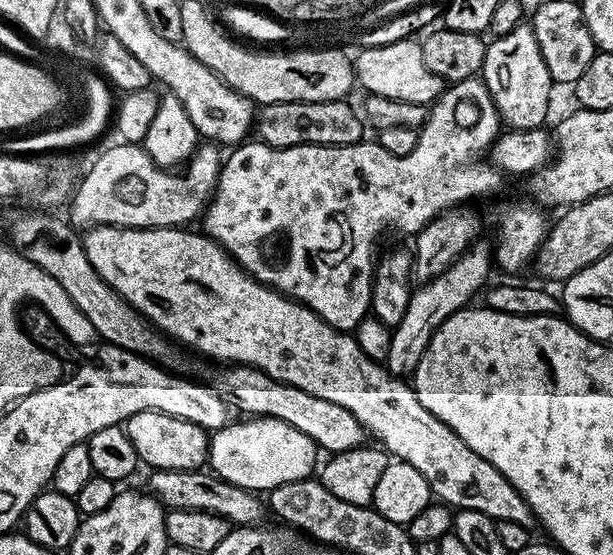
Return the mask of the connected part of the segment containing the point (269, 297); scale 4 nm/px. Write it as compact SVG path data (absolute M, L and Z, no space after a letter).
M102 224L96 228L86 229L82 233L82 237L85 254L89 258L89 262L93 262L93 270L97 270L97 274L101 274L101 278L105 278L105 282L109 287L117 290L117 294L121 294L121 298L125 302L133 305L146 320L150 320L156 328L162 330L172 340L182 345L184 349L190 350L192 353L200 352L201 355L208 356L211 360L219 360L215 362L226 362L228 365L247 364L251 368L259 368L261 371L270 374L275 380L285 382L289 386L297 386L317 398L325 398L325 402L337 402L337 406L345 406L345 410L349 410L349 414L353 414L370 435L372 432L380 440L376 441L395 460L404 460L409 466L413 466L413 470L421 470L421 474L425 474L425 482L429 482L431 495L436 501L442 502L455 510L460 508L464 508L465 510L481 510L481 514L485 514L496 522L500 520L517 522L521 526L525 526L528 530L536 527L537 521L531 513L531 508L525 502L525 498L521 498L518 490L511 485L509 478L505 478L505 474L501 474L501 470L497 470L497 466L485 462L485 458L481 458L481 454L474 452L452 428L445 426L441 422L441 418L437 418L429 410L425 410L425 406L421 406L421 402L417 398L414 387L406 379L395 376L392 372L387 371L386 367L380 361L368 360L367 355L361 350L361 346L356 342L354 335L337 331L336 328L329 326L313 310L305 307L304 304L299 304L295 300L289 299L282 292L276 292L275 289L267 284L263 284L259 280L254 280L216 240L212 240L210 236L200 234L198 231L196 231L197 233L187 231L191 230L183 226L178 228L118 228L112 224Z

